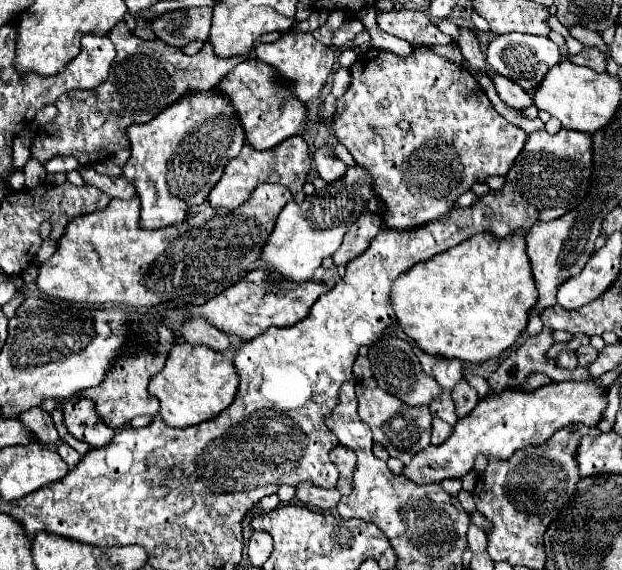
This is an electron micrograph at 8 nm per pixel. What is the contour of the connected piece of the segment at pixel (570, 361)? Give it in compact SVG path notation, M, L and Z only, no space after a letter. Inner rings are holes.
M561 350L559 356L557 356L557 364L563 366L563 368L569 368L569 370L575 370L579 366L575 350Z

